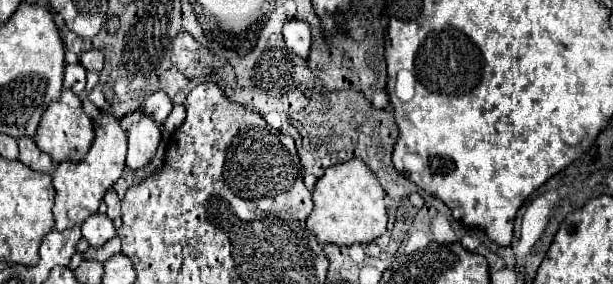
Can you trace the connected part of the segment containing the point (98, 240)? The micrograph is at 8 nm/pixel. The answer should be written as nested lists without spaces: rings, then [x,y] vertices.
[[[95,213],[89,219],[85,219],[81,231],[91,247],[101,247],[105,241],[109,241],[117,235],[117,229],[113,227],[111,219],[101,213]]]

